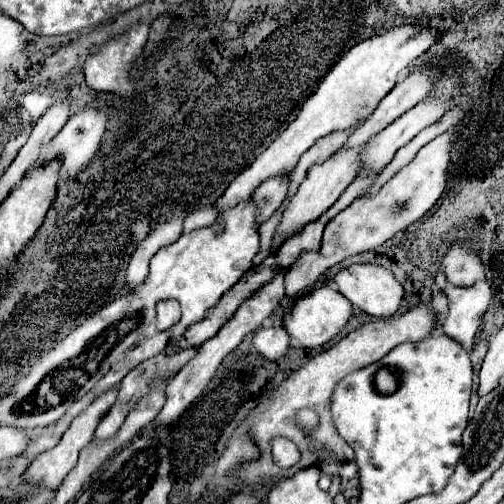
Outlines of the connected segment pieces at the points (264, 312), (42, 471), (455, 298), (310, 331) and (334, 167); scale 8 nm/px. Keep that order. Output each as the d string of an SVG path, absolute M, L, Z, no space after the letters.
M279 272L279 274L275 274L267 284L263 284L263 288L259 288L259 292L255 292L255 296L249 296L247 300L243 300L243 304L237 308L235 316L231 316L231 320L227 320L227 322L221 326L221 330L219 330L211 340L203 342L203 344L199 346L197 356L191 358L191 360L177 372L177 376L169 382L169 386L167 386L167 402L165 402L165 406L161 408L157 420L163 422L163 424L169 424L169 422L173 422L175 418L179 418L179 416L185 412L185 408L199 398L199 394L201 394L203 388L209 384L213 374L215 374L215 370L221 366L221 363L229 352L235 350L235 348L239 346L239 342L241 342L247 334L251 334L253 330L257 330L257 328L263 324L263 320L273 312L273 308L279 304L279 300L281 300L283 296L285 296L285 272Z
M119 386L109 388L107 392L101 392L101 394L71 422L69 430L63 434L63 438L59 440L59 444L57 444L55 448L51 448L51 450L39 454L39 456L31 462L31 466L25 470L23 478L33 480L33 482L37 482L37 484L41 484L41 486L45 486L45 488L57 490L59 484L65 480L65 476L71 472L71 468L75 468L79 452L93 440L93 432L95 432L99 420L101 420L101 418L107 414L107 410L117 402L117 394L119 394Z
M477 280L467 288L449 286L445 294L449 298L449 312L443 322L443 332L471 352L473 336L493 296L491 286L487 280Z
M321 286L311 290L309 294L303 294L297 298L297 302L291 306L291 310L283 316L283 326L291 340L295 340L295 346L301 348L321 348L327 344L333 336L337 336L343 326L347 324L351 316L351 302L347 302L337 290L329 286Z
M359 146L359 148L339 148L327 160L313 164L307 170L307 176L301 182L297 194L293 196L287 212L283 214L283 220L277 228L277 232L279 234L289 234L293 230L301 230L305 224L317 220L329 206L333 206L337 202L337 198L343 194L343 190L355 180L355 164L359 164L359 152L361 150L363 150L363 146Z

